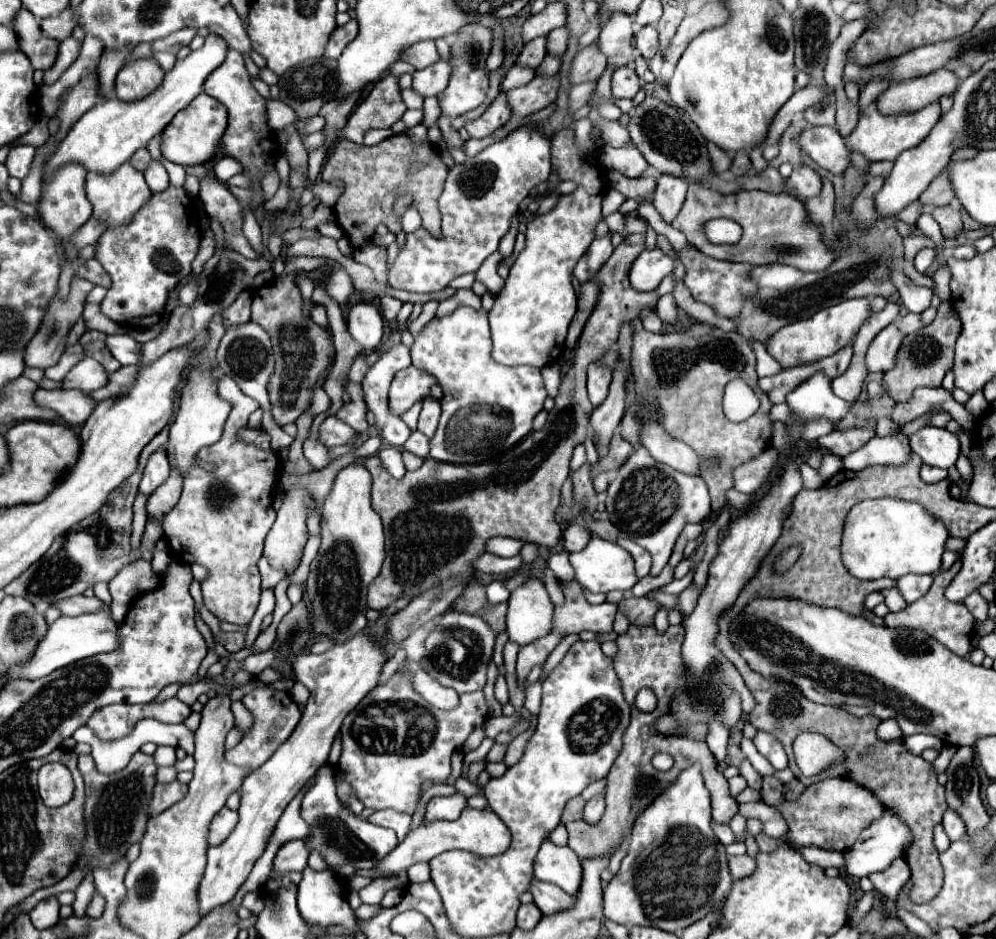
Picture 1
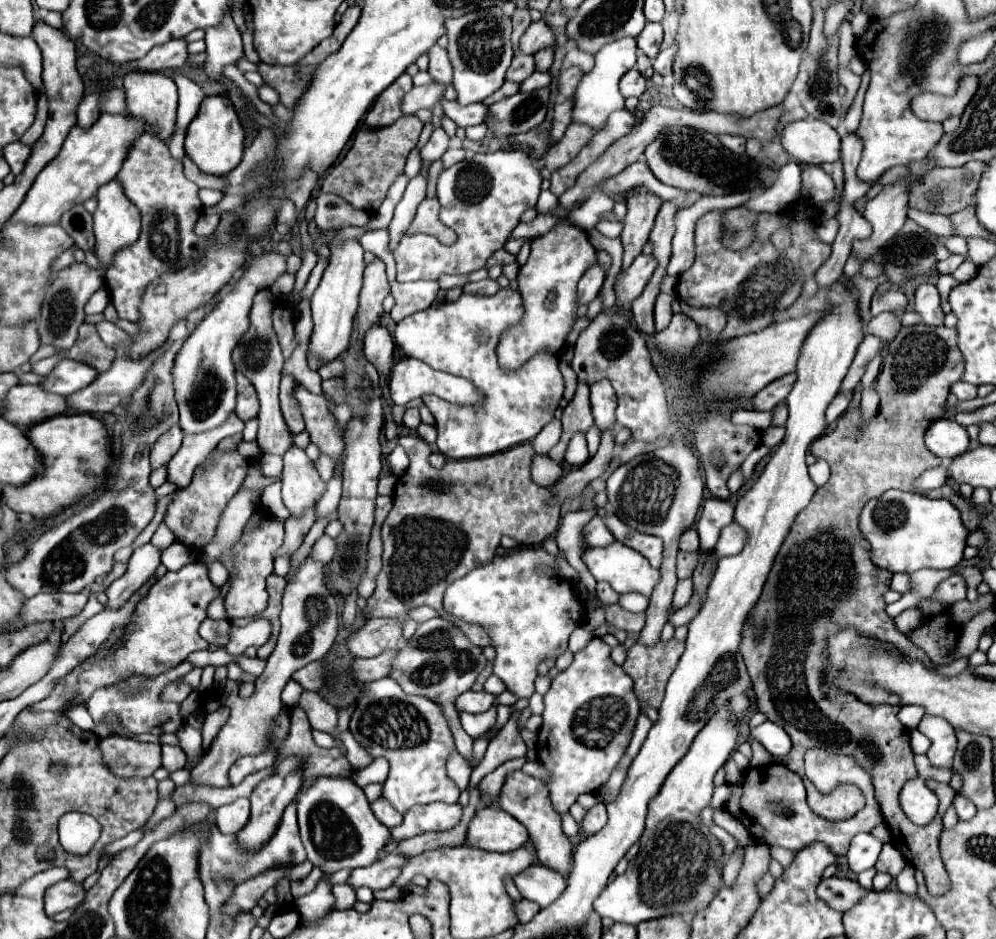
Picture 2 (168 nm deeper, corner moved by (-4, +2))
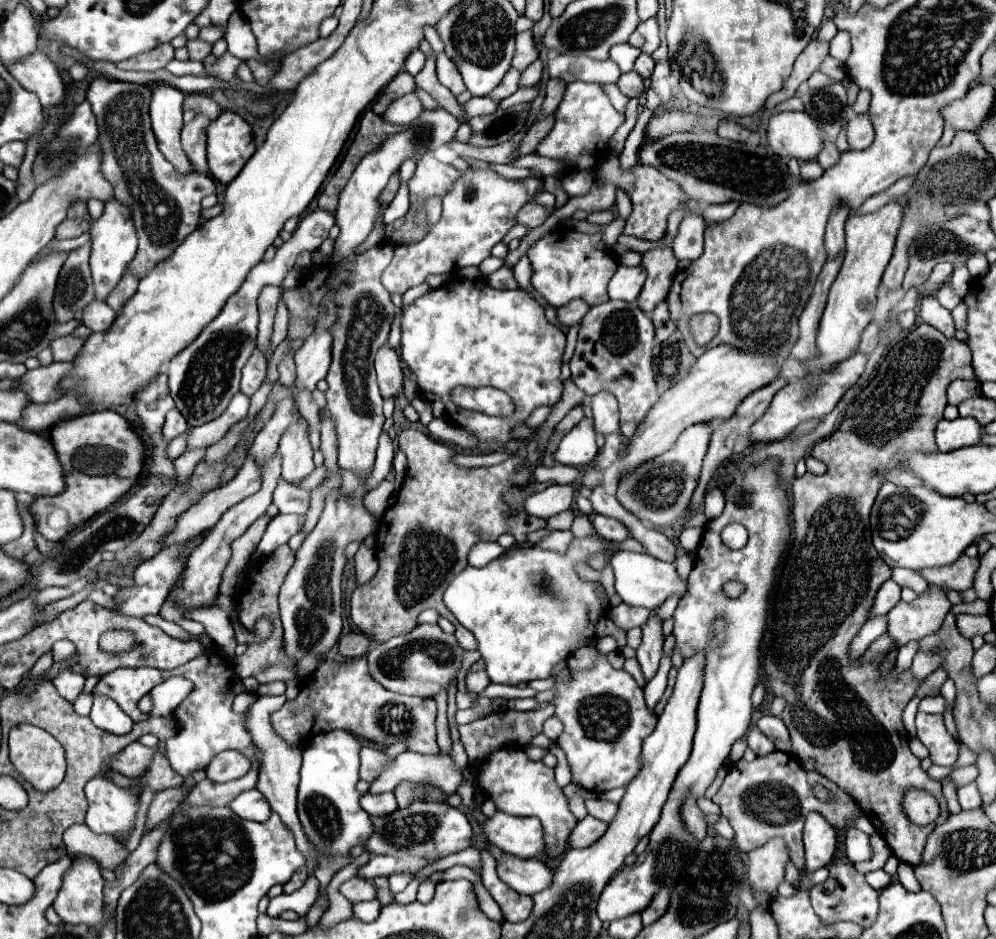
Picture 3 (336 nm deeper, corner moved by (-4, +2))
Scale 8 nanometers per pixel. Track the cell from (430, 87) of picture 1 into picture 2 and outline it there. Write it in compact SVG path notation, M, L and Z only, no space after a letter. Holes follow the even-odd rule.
M437 80L425 86L413 86L411 92L407 92L403 98L403 114L415 114L421 108L431 108L435 102L439 102L439 96L443 96L445 88L447 86Z

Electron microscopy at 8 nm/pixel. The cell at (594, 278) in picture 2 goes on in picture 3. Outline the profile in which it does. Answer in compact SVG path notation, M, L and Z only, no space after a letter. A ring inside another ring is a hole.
M571 300L567 306L557 308L557 320L565 328L571 328L573 324L581 322L581 318L587 314L587 310L589 310L587 302L583 302L583 300Z

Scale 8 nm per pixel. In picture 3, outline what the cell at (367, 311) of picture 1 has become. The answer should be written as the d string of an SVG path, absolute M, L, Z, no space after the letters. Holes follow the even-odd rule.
M383 346L375 358L375 370L377 370L377 384L383 398L395 398L397 394L401 394L403 370L395 350L391 350L389 346Z

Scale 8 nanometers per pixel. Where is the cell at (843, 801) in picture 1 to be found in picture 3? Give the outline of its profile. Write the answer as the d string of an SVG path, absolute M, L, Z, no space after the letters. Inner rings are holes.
M771 752L767 756L757 756L755 760L739 760L731 766L721 784L719 792L713 796L713 802L721 806L723 816L727 816L729 824L735 830L737 846L743 852L751 852L757 846L763 846L767 840L779 836L787 842L791 862L797 866L799 872L805 870L805 852L803 852L803 824L805 816L813 810L821 812L837 830L845 830L853 826L853 816L859 814L859 806L851 796L847 796L837 784L825 780L825 776L817 772L803 770L803 764L785 752ZM821 784L833 794L833 802L823 802L813 794L813 786Z

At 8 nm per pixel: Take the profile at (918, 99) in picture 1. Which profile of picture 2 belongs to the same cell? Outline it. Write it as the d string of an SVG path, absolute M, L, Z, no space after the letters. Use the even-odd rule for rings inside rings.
M961 76L957 92L953 96L941 96L935 92L921 92L911 100L911 110L921 120L943 122L949 116L961 116L963 108L969 104L977 90L977 76Z

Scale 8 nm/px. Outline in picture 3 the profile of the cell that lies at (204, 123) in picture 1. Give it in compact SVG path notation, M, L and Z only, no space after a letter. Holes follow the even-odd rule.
M223 110L207 128L207 164L213 178L229 184L255 152L251 126L235 112Z

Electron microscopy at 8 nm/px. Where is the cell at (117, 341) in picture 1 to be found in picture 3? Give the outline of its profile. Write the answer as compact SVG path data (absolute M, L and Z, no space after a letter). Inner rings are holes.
M93 300L91 304L87 304L87 308L83 308L81 322L93 332L107 330L113 324L113 320L115 320L115 310L107 302Z

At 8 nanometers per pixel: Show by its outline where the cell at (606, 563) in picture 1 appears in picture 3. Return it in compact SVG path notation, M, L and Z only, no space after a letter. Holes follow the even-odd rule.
M619 550L611 556L609 564L613 566L613 572L615 572L615 590L621 596L621 600L629 606L641 606L641 608L647 608L647 610L655 610L669 596L679 596L681 598L687 592L687 580L683 580L677 574L675 564L661 562L661 560L657 560L649 554Z

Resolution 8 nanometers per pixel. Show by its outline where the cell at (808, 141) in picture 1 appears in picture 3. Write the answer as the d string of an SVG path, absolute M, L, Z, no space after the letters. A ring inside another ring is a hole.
M777 112L767 124L767 142L785 158L815 160L823 148L821 128L807 112Z

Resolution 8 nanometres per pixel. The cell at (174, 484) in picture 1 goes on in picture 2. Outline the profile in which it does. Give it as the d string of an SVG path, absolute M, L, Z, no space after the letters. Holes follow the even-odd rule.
M235 414L227 418L225 424L221 424L215 430L201 432L195 436L185 436L183 446L173 456L173 460L167 464L167 480L175 484L177 488L185 488L191 482L193 470L207 458L207 454L223 440L233 434L241 434L245 428L243 420L239 420Z

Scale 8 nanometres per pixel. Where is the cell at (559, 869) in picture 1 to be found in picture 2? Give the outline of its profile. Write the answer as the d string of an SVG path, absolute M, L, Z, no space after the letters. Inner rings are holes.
M515 770L507 776L503 790L499 794L499 800L501 800L501 808L507 814L511 814L513 818L517 818L527 828L529 838L535 842L539 864L543 864L545 868L553 868L555 872L561 872L565 876L571 870L573 846L561 830L561 816L553 810L551 800L549 800L549 792L543 786L543 782L523 774L521 770Z

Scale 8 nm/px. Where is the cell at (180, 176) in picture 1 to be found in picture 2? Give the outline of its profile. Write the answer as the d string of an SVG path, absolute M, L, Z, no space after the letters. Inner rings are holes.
M185 130L177 132L177 134L171 138L171 142L169 142L169 152L171 152L171 156L173 156L175 160L179 160L179 162L185 158L185 152L183 152L183 136L185 136Z

